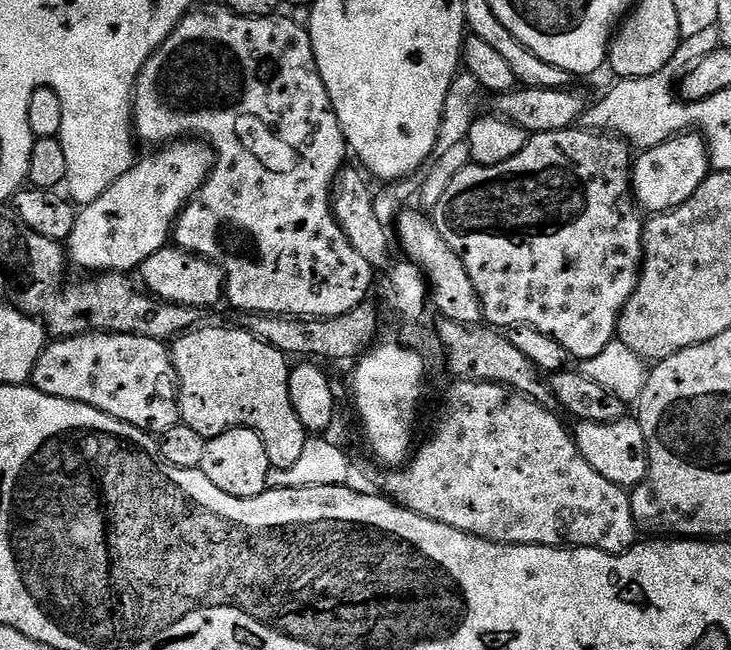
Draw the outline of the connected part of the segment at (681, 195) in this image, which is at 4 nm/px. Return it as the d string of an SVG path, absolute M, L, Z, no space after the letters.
M681 134L655 144L652 148L645 148L635 157L632 166L632 194L645 213L670 212L682 206L682 202L686 202L686 198L690 198L694 190L702 186L709 174L708 141L700 134Z

